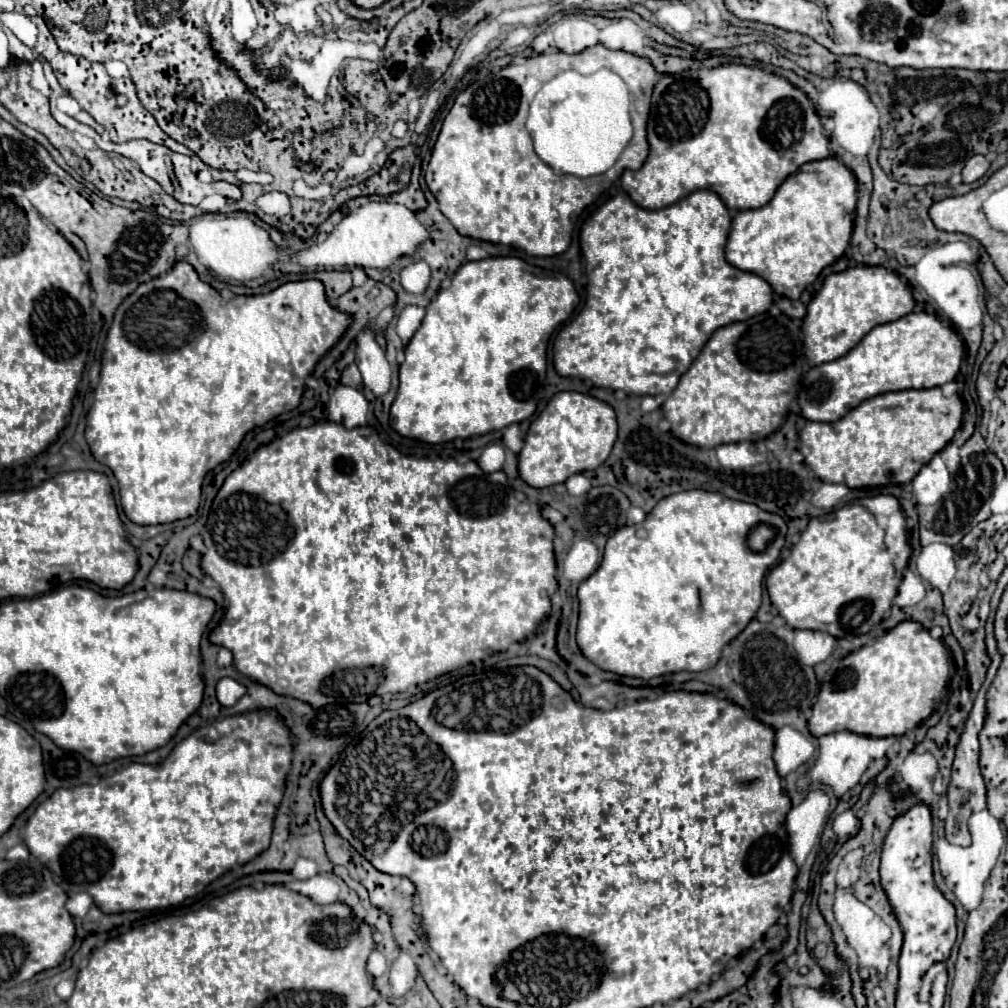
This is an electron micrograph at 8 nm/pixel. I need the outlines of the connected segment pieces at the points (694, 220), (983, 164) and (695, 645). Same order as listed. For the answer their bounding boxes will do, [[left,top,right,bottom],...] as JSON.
[[554,190,772,396],[962,156,990,182],[576,490,786,680]]

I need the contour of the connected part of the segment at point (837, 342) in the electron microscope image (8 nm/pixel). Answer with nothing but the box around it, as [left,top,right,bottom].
[804,266,914,366]

